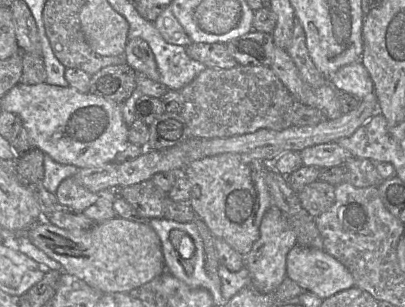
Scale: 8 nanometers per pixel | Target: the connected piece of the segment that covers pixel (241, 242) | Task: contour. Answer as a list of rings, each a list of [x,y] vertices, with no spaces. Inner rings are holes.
[[[224,153],[208,156],[188,164],[182,171],[189,184],[189,204],[215,238],[222,239],[243,257],[259,238],[259,227],[272,201],[265,183],[267,164],[245,154]]]

